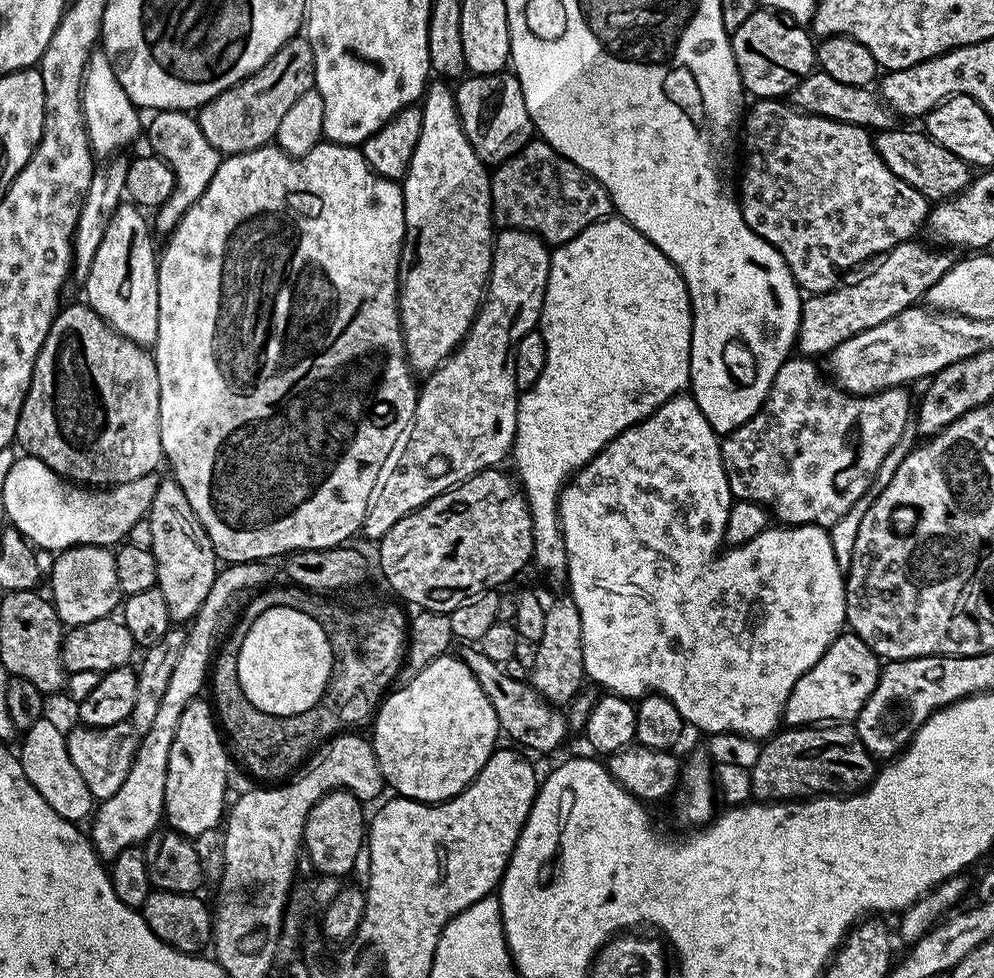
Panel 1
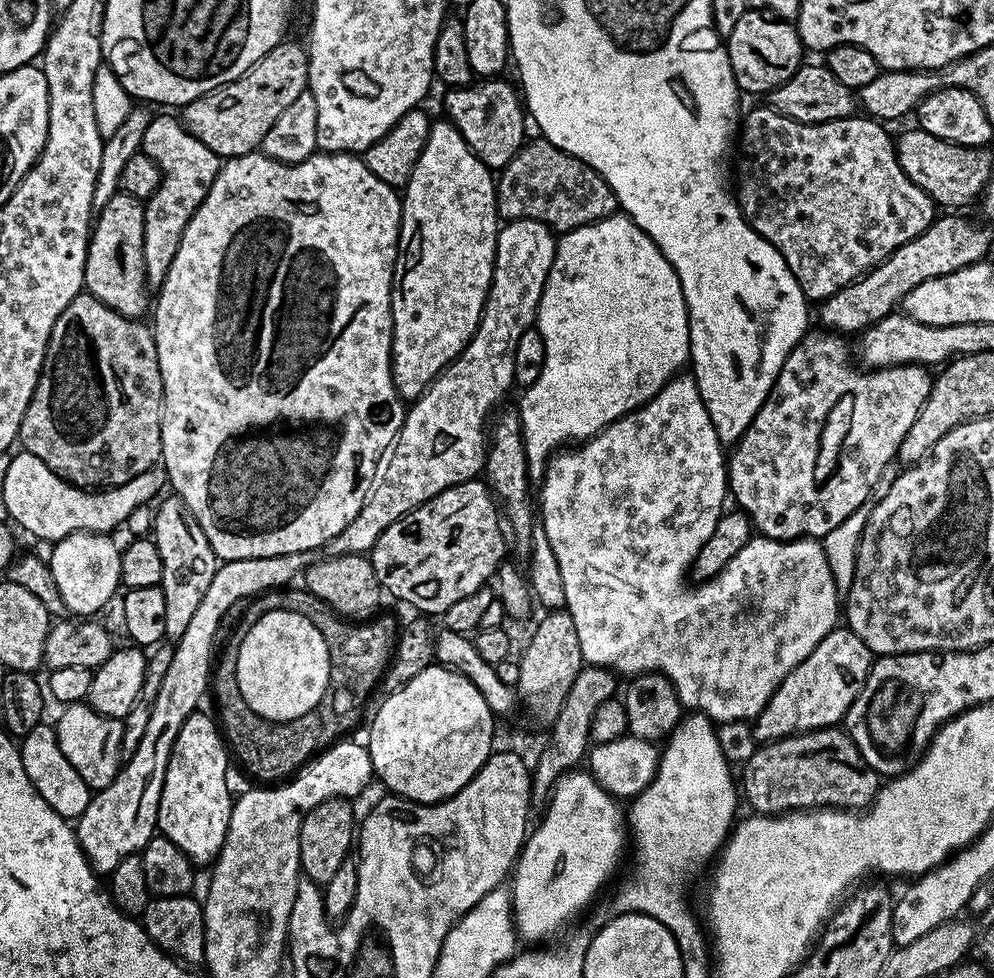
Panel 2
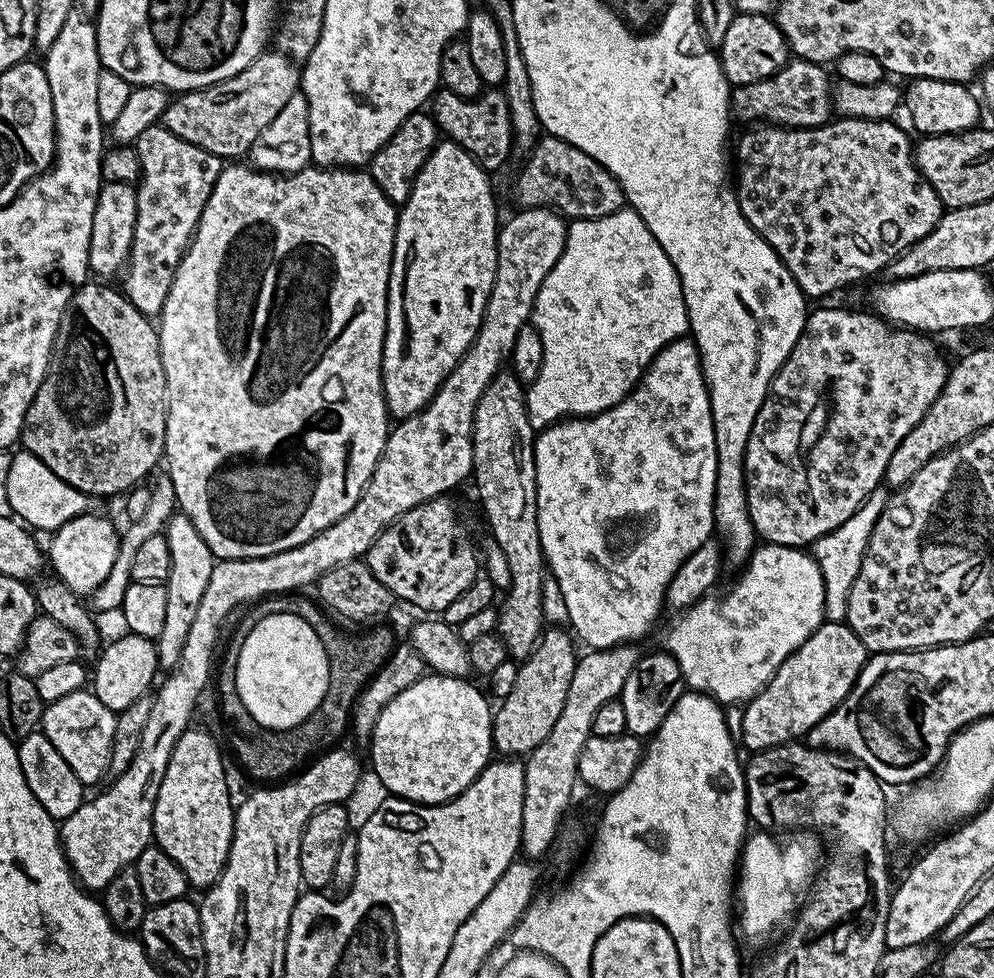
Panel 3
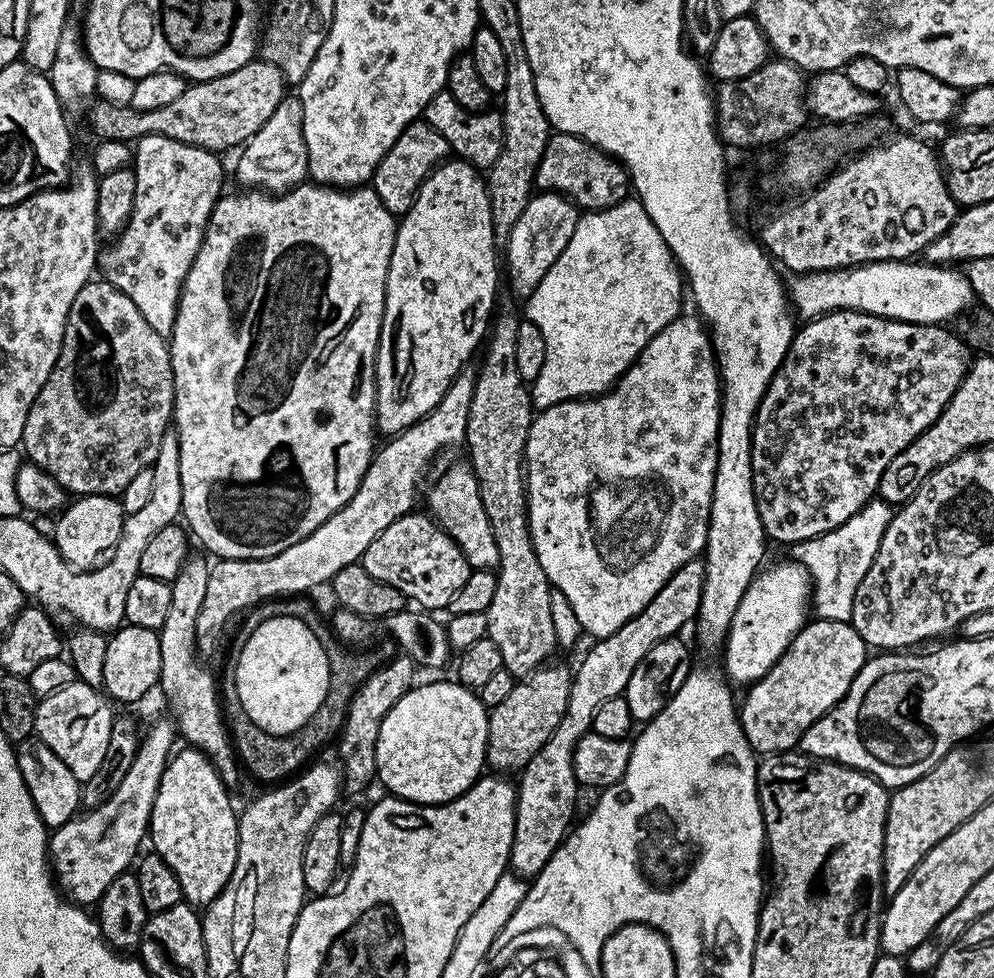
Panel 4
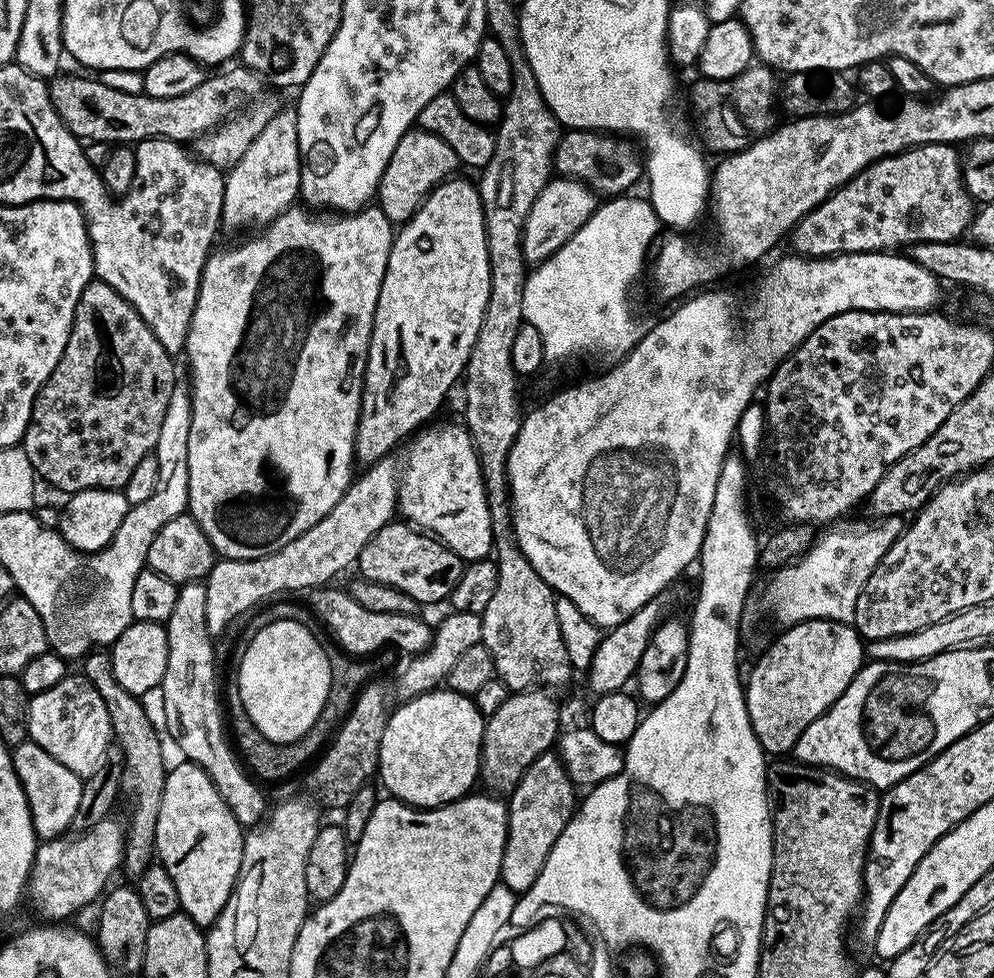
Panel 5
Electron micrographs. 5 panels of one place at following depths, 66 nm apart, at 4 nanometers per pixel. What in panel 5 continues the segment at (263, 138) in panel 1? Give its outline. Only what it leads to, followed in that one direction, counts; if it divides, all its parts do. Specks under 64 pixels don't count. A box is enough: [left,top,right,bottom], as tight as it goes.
[47,66,261,146]

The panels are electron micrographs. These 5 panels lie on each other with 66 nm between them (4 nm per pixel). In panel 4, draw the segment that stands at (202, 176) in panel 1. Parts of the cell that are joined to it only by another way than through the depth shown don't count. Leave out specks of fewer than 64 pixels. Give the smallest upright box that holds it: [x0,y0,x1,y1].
[98,134,225,338]

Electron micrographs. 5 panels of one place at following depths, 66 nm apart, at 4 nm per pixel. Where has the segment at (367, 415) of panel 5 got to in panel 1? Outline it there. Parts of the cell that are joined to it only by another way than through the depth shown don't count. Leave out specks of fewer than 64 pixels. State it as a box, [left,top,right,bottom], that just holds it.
[398,82,494,374]

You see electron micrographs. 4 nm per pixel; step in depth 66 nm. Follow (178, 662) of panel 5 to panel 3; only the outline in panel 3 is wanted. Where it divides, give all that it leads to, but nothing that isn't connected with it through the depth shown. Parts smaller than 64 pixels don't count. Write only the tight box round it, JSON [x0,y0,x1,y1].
[155,515,214,666]

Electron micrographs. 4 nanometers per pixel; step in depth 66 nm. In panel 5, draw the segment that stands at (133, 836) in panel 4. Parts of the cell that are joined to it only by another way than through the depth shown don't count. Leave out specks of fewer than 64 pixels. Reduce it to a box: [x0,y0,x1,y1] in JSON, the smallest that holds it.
[26,818,125,922]

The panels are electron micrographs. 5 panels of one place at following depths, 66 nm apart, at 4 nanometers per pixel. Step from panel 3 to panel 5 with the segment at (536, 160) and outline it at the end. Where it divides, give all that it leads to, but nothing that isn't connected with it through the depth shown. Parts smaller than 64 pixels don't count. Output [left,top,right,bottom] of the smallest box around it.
[552,128,646,198]

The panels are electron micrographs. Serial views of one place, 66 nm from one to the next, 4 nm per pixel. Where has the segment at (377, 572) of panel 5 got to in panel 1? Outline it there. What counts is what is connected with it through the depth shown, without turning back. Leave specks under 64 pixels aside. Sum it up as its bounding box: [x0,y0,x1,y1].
[378,467,532,612]

